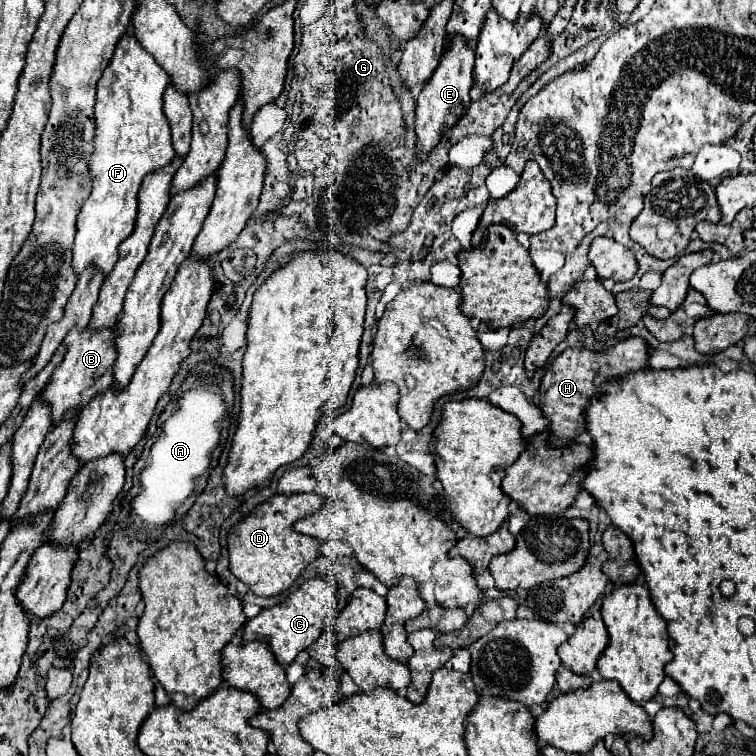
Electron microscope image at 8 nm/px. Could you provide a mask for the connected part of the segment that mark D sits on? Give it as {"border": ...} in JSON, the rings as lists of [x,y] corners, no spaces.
{"border":[[[276,494],[260,504],[228,534],[230,572],[256,596],[278,596],[288,590],[300,572],[320,556],[320,542],[298,534],[292,526],[296,520],[314,514],[324,504],[326,498],[320,494]]]}

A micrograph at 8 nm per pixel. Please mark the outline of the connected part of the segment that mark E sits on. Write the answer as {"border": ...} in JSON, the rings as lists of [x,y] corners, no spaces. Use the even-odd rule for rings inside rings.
{"border":[[[454,44],[450,52],[444,54],[438,68],[434,70],[430,82],[422,88],[420,96],[416,98],[416,144],[414,156],[418,162],[426,160],[440,138],[460,120],[460,116],[470,106],[470,88],[474,84],[472,78],[474,68],[474,50],[462,48],[462,44]]]}

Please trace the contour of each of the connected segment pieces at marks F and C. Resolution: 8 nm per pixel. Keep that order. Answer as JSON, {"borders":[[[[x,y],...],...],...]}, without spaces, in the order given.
{"borders":[[[[126,32],[114,56],[104,70],[102,78],[98,80],[98,94],[96,94],[96,146],[90,156],[90,178],[92,178],[92,194],[84,202],[78,214],[78,234],[74,240],[74,272],[80,276],[86,266],[96,264],[106,276],[114,268],[118,260],[118,246],[132,234],[136,222],[136,208],[138,208],[138,190],[148,172],[154,172],[174,158],[174,148],[170,140],[170,126],[162,110],[162,96],[170,82],[170,76],[156,64],[156,60],[140,46],[134,34]]],[[[314,578],[306,580],[296,592],[292,592],[282,604],[274,608],[264,608],[256,618],[248,620],[244,626],[244,642],[254,642],[254,640],[264,640],[274,658],[282,664],[288,666],[294,662],[298,652],[306,650],[320,634],[324,628],[326,618],[336,618],[338,614],[338,596],[336,588],[328,578]]]]}

